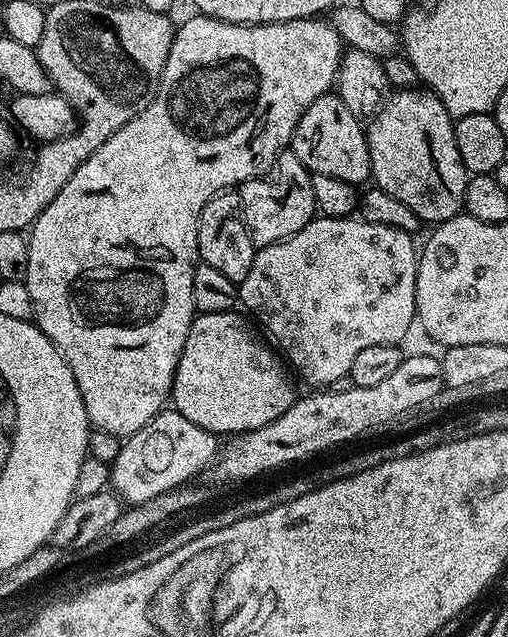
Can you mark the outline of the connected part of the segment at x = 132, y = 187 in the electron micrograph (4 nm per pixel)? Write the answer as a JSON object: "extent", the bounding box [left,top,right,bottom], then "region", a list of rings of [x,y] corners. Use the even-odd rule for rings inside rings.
{"extent":[23,16,342,440],"region":[[[207,16],[192,17],[196,18],[188,18],[181,26],[179,23],[179,25],[175,27],[172,47],[168,53],[168,59],[166,60],[164,71],[160,77],[160,87],[156,89],[154,100],[150,100],[150,104],[147,108],[142,112],[138,112],[138,116],[134,116],[134,120],[130,120],[130,124],[118,128],[118,132],[114,132],[114,136],[110,136],[110,140],[106,140],[106,144],[102,144],[102,148],[95,150],[95,152],[78,167],[74,172],[74,176],[70,176],[70,180],[66,180],[66,184],[62,184],[62,192],[58,192],[58,196],[54,196],[54,200],[50,200],[50,204],[47,208],[37,216],[28,234],[30,264],[26,268],[26,276],[23,282],[28,286],[30,300],[34,300],[34,321],[36,325],[40,327],[40,331],[60,349],[62,356],[66,360],[66,364],[70,364],[70,372],[74,372],[74,380],[78,384],[78,392],[82,392],[82,404],[86,404],[86,416],[88,417],[89,423],[91,423],[95,429],[101,430],[102,432],[114,432],[114,436],[118,436],[121,440],[129,438],[131,434],[138,432],[146,424],[150,424],[153,418],[155,418],[161,410],[165,409],[166,403],[169,401],[172,392],[172,381],[176,375],[176,365],[182,356],[182,348],[186,344],[186,336],[190,332],[194,317],[192,285],[194,284],[194,272],[198,265],[198,220],[200,219],[202,208],[206,208],[206,204],[215,194],[231,191],[233,188],[239,187],[252,178],[261,178],[262,175],[271,168],[274,164],[274,160],[280,155],[281,150],[289,149],[292,133],[298,124],[298,120],[302,118],[302,112],[306,112],[306,108],[308,108],[318,96],[329,93],[329,91],[335,87],[336,76],[340,72],[340,64],[342,61],[342,41],[338,32],[332,27],[331,21],[321,20],[319,17],[299,18],[298,20],[290,20],[289,22],[260,22],[256,26],[246,26],[242,22],[220,22],[216,18]]]}

